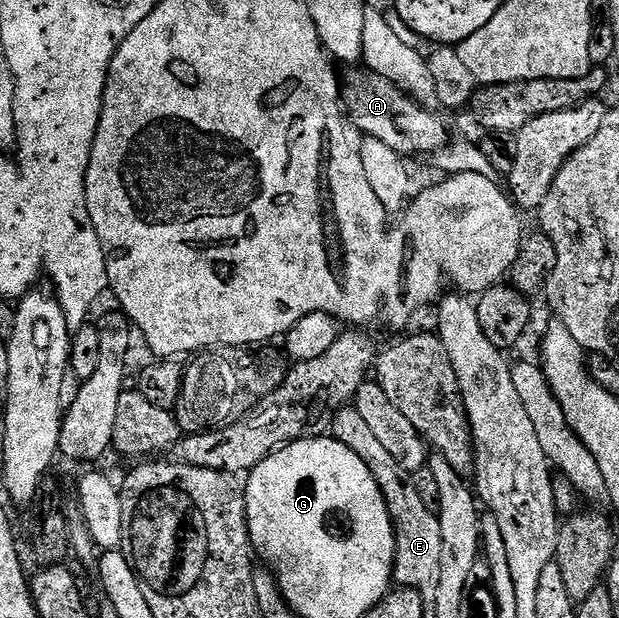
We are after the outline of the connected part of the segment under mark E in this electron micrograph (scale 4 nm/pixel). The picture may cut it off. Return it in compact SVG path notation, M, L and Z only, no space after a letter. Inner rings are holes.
M346 407L337 412L331 433L336 441L351 447L351 451L355 451L355 455L367 463L367 471L371 471L385 497L395 535L393 581L398 586L416 589L422 595L432 594L439 587L439 563L443 563L443 531L436 512L424 505L423 499L419 499L419 491L415 491L410 474L399 467L394 457L381 446L379 439L375 439L356 407Z

